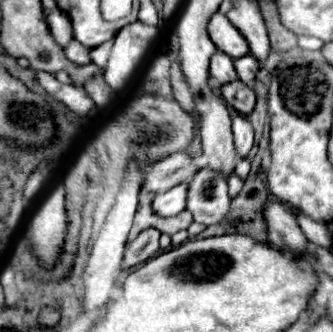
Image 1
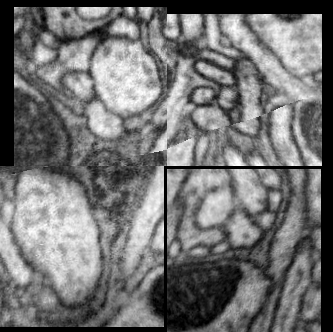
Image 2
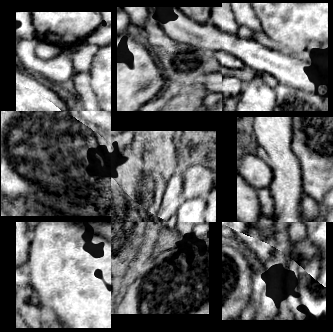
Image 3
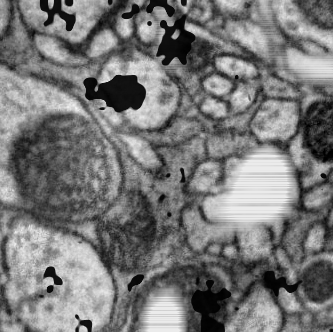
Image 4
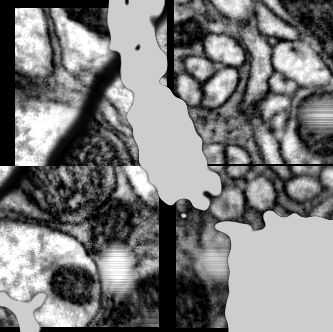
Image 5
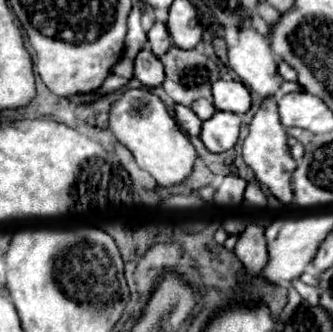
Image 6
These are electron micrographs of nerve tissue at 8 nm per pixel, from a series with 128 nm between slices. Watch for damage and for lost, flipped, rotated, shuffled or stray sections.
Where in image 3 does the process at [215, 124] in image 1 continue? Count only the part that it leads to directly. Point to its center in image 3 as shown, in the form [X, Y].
[241, 201]

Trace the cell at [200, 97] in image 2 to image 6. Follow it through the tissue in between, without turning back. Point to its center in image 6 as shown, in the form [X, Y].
[204, 109]

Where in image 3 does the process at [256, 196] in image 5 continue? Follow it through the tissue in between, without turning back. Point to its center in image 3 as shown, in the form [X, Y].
[255, 170]

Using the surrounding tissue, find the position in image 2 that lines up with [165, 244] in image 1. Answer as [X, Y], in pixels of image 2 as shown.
[178, 257]

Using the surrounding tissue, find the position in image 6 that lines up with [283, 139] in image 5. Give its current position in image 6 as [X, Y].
[292, 176]

